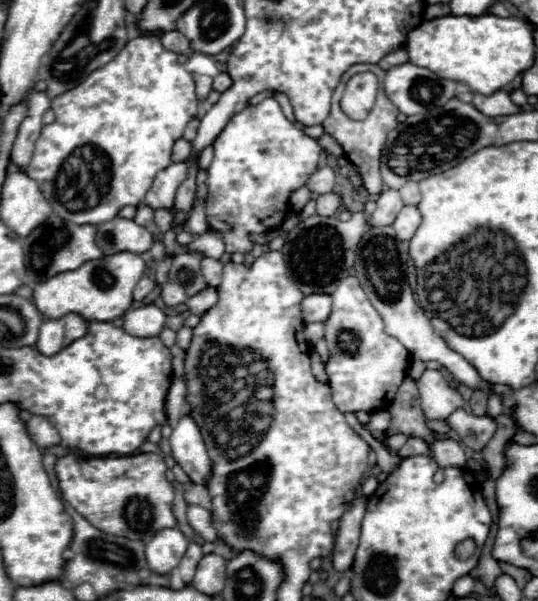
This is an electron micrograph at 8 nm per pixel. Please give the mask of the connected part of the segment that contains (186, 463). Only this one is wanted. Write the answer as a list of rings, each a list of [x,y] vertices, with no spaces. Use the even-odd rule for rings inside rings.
[[[184,415],[170,435],[174,461],[184,469],[192,483],[206,487],[212,477],[212,463],[206,453],[202,435],[190,415]]]

